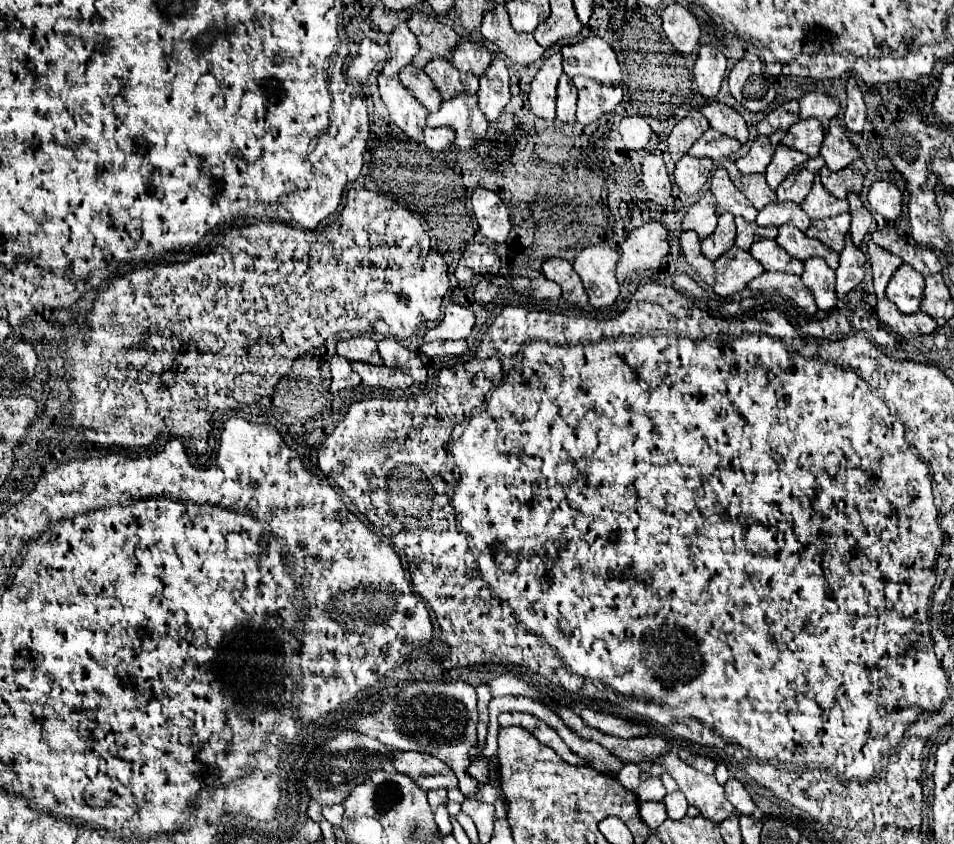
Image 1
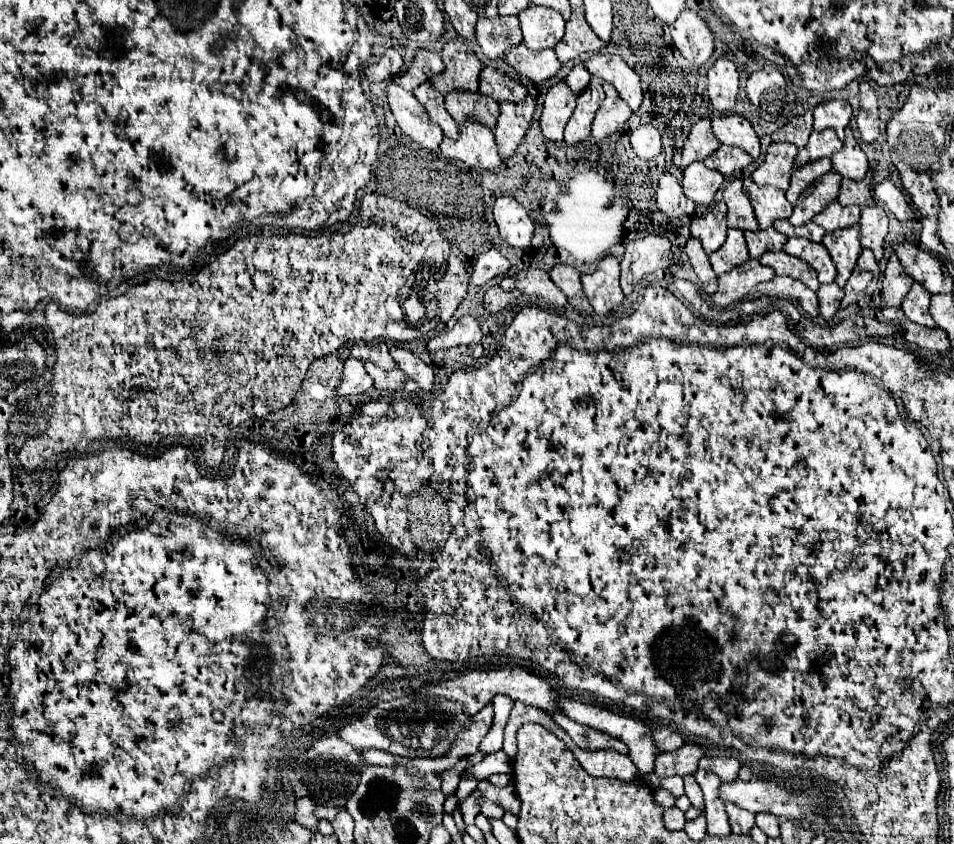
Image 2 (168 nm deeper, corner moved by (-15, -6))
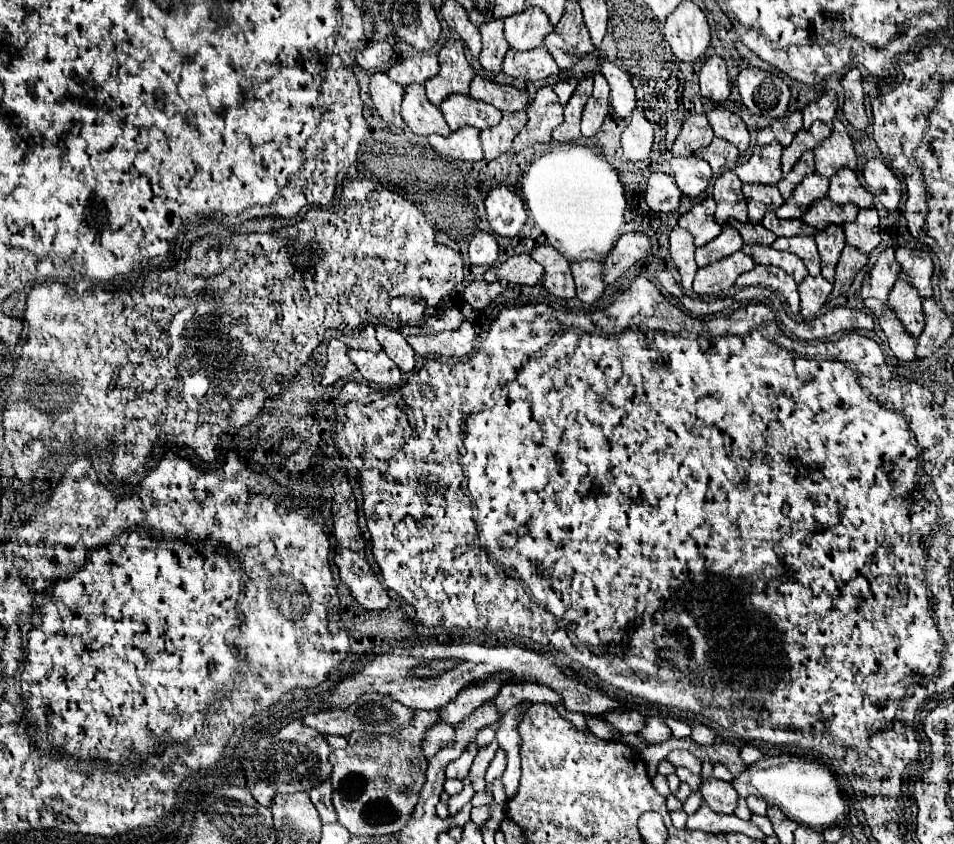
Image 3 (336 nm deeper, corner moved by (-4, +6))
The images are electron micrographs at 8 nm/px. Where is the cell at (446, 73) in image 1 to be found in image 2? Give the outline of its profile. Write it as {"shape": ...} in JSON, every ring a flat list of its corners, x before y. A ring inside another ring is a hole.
{"shape":[[451,93,445,97,445,109,455,119,457,127,469,119,495,129,499,117,499,103,479,93]]}

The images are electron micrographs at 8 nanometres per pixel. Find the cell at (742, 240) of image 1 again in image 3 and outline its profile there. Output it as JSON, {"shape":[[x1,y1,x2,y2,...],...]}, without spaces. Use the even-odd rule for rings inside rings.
{"shape":[[730,221,732,227,738,229,738,233,742,235,744,243,748,245,754,245,754,243,760,243,760,245,772,245,772,241,776,239,776,235,772,235,772,231,768,231,762,223,740,223,740,221]]}

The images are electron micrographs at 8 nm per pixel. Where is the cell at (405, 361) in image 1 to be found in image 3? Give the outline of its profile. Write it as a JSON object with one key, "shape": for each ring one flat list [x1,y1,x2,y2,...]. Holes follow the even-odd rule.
{"shape":[[376,325,376,337,386,355,400,367,400,371,408,373,414,369,414,349,406,343,400,331,388,329,386,325]]}

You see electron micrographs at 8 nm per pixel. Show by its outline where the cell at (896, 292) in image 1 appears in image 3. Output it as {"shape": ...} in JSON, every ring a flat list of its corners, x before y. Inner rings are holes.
{"shape":[[902,279,894,283,894,289,890,291,888,305,896,311,904,327,912,337,918,337,924,329,924,309,922,309,922,299,916,291,916,287,910,287]]}

